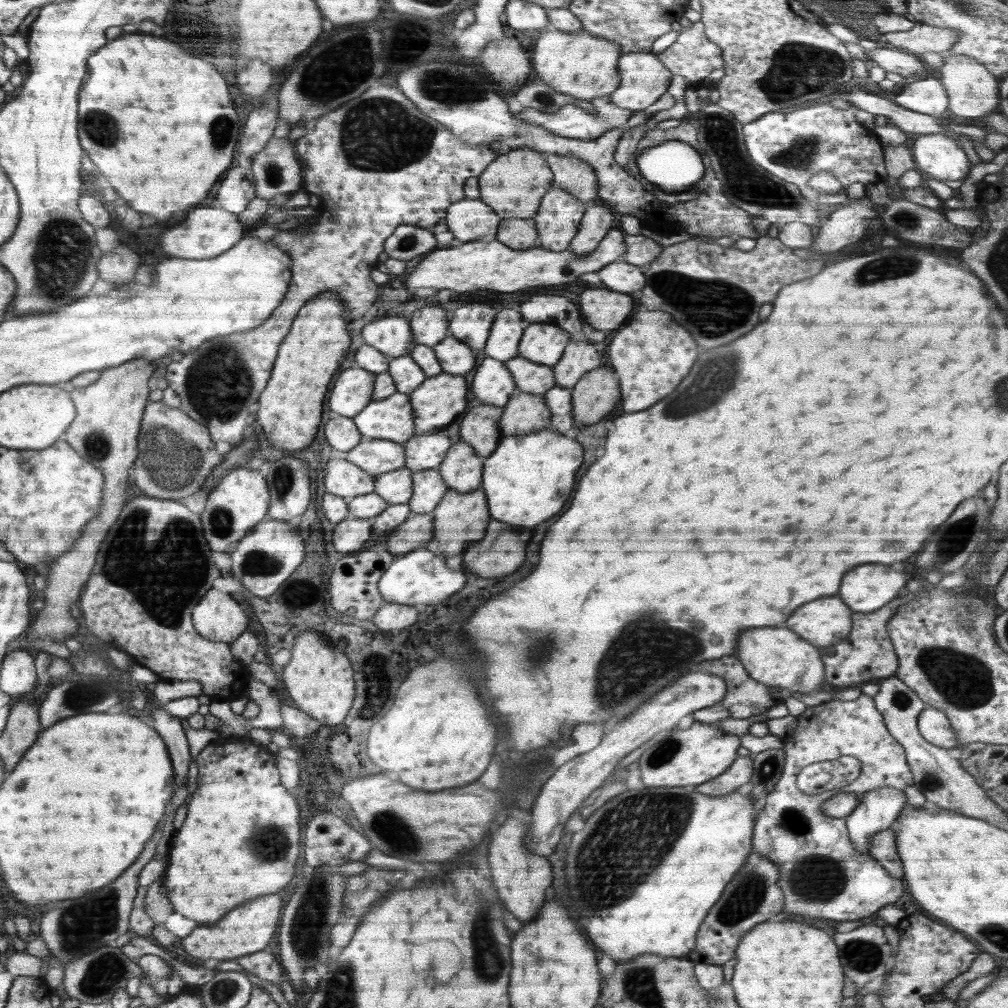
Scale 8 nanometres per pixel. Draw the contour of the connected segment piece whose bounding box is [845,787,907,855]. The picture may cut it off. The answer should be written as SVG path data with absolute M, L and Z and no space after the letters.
M892 787L872 789L862 794L856 808L845 817L853 847L859 853L868 855L870 837L891 828L906 806L906 801L905 792Z

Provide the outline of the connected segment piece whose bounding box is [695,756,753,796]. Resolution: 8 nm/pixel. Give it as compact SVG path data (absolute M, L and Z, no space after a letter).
M736 757L736 760L722 773L704 784L696 786L696 790L708 796L724 796L738 790L742 784L751 779L753 773L753 757Z

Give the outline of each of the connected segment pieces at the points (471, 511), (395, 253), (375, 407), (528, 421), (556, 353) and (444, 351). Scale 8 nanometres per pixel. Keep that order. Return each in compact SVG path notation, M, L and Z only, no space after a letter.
M481 488L472 492L449 489L432 513L436 550L445 559L461 554L469 544L484 538L486 527L491 521L486 493Z
M401 224L385 240L383 249L389 258L406 261L432 252L436 243L437 240L431 228Z
M396 391L382 400L370 401L353 421L364 438L384 438L404 444L415 435L413 416L409 394Z
M518 391L510 397L500 417L502 437L540 432L551 427L551 416L543 395Z
M531 323L524 329L517 356L553 367L562 358L570 340L565 330L553 324Z
M447 335L433 349L443 372L448 374L465 375L476 366L476 352L452 335Z

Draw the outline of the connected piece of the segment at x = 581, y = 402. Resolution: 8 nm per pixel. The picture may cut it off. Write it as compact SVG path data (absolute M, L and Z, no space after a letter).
M595 368L584 374L572 388L573 420L590 426L600 422L614 408L620 386L612 368Z

